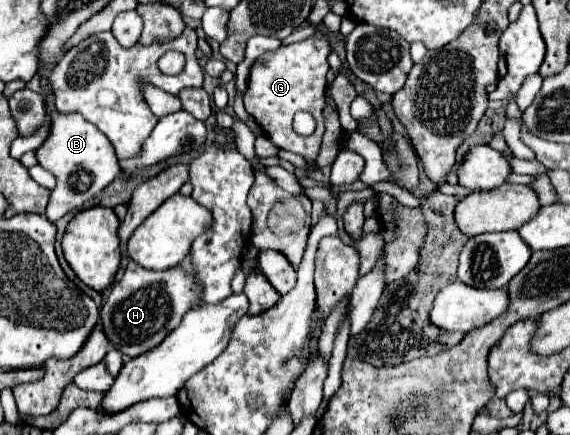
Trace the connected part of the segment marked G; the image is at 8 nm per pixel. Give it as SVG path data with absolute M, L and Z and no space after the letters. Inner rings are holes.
M315 34L303 42L281 46L275 52L267 52L253 66L247 94L243 98L245 110L257 120L257 124L263 128L267 138L277 148L295 152L303 156L307 162L313 162L317 158L321 136L325 130L321 110L325 102L325 74L329 70L327 64L329 52L331 52L331 44L321 34ZM299 110L311 112L311 116L317 120L317 128L311 136L301 136L293 130L293 116Z

